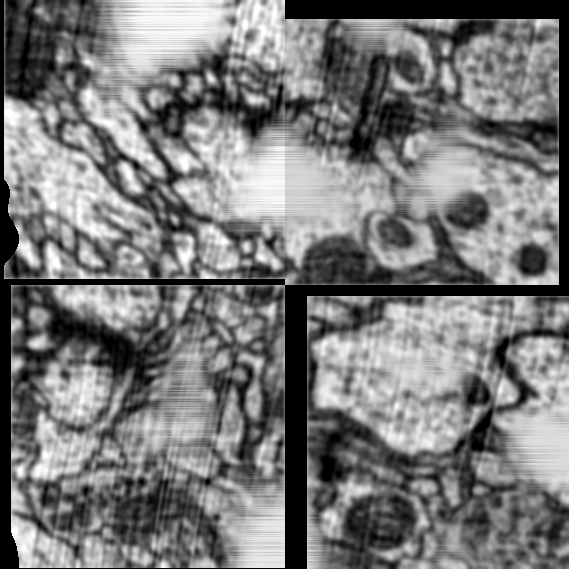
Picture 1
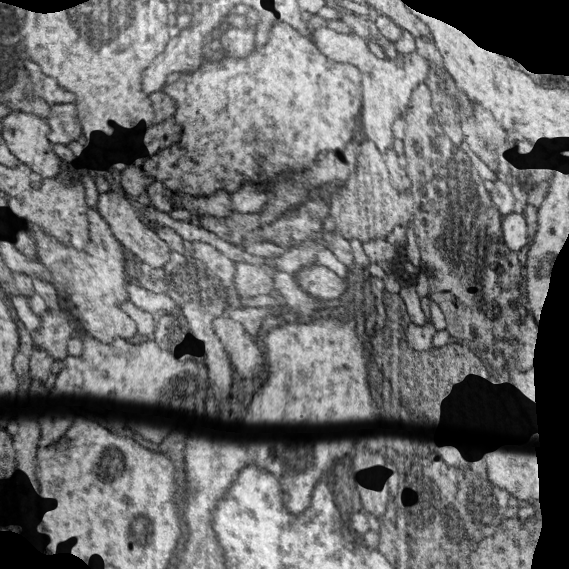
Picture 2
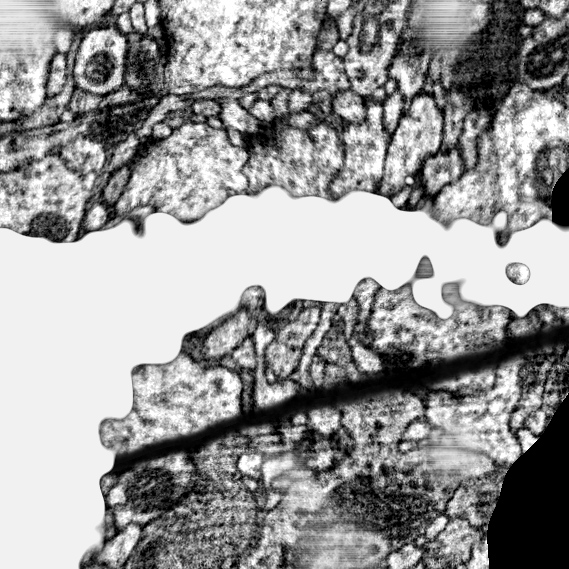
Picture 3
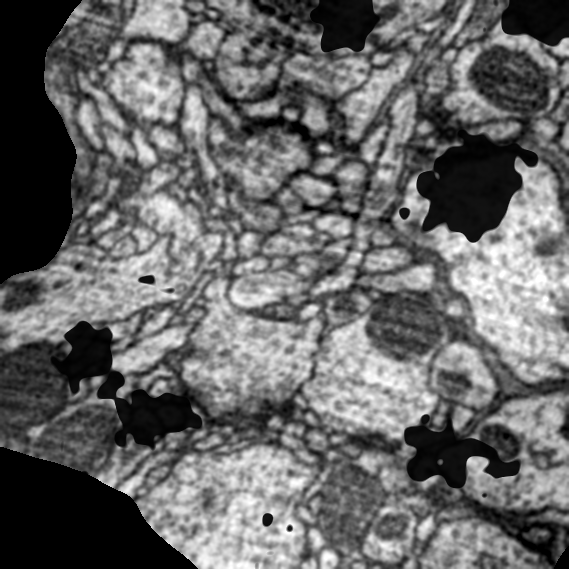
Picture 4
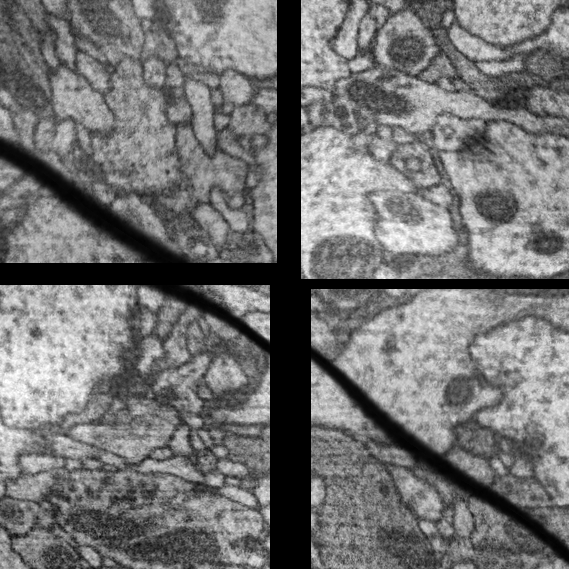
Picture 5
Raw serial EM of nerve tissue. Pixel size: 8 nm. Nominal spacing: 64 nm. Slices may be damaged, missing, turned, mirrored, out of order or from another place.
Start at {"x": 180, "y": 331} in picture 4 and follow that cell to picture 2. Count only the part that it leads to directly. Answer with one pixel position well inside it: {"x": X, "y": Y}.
{"x": 26, "y": 135}

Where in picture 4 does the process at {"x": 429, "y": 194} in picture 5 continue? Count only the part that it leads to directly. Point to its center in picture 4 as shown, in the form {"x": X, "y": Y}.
{"x": 461, "y": 415}

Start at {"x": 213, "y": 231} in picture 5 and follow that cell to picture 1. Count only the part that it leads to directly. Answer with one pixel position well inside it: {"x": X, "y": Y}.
{"x": 263, "y": 253}

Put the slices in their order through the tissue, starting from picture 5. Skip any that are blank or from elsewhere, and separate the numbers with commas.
5, 2, 3, 1, 4

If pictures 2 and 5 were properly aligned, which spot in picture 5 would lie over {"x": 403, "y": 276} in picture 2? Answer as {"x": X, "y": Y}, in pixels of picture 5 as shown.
{"x": 207, "y": 460}

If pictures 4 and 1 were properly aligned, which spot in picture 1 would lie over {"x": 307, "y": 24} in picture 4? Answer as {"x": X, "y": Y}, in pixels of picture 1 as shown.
{"x": 164, "y": 491}

